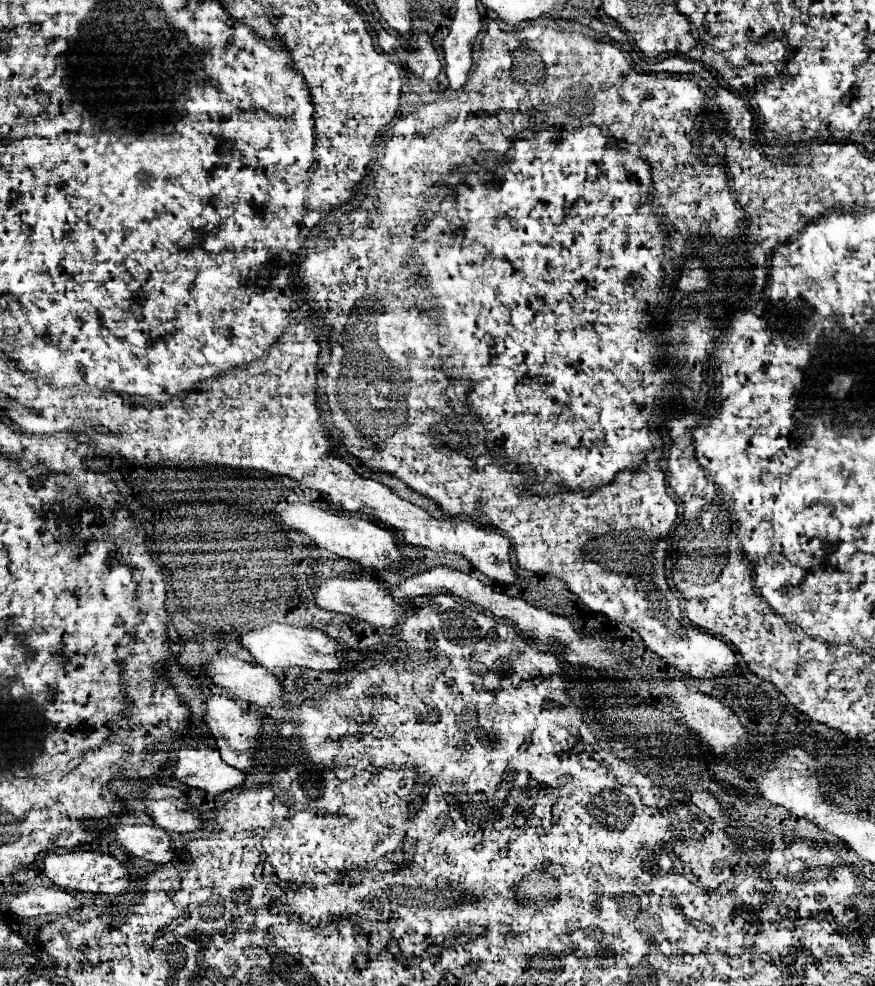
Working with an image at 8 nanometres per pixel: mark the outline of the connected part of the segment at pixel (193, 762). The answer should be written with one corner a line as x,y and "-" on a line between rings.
181,748
177,752
175,778
187,786
205,790
211,796
243,784
245,774
227,766
215,748

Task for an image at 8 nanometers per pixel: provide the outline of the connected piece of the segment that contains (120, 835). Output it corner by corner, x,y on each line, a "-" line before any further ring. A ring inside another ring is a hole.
115,826
115,838
133,856
155,864
167,864
179,858
171,836
161,826

